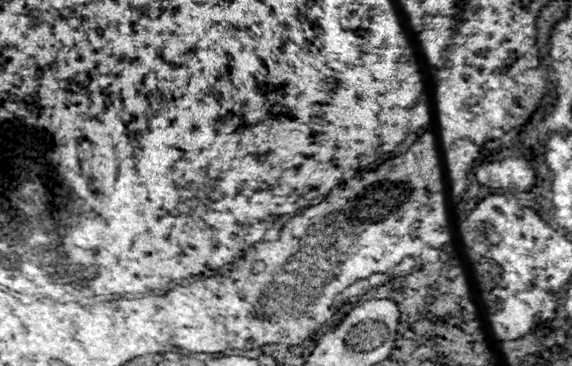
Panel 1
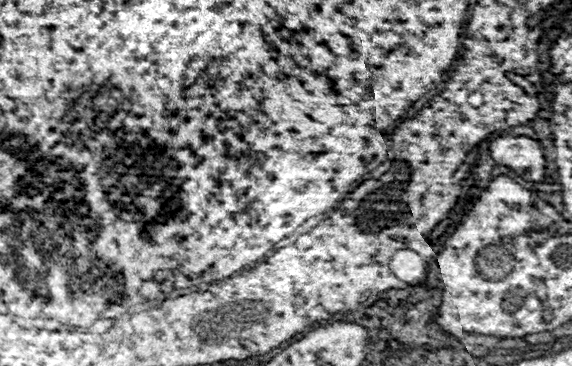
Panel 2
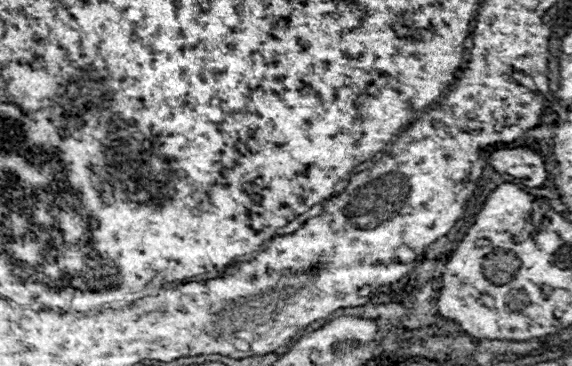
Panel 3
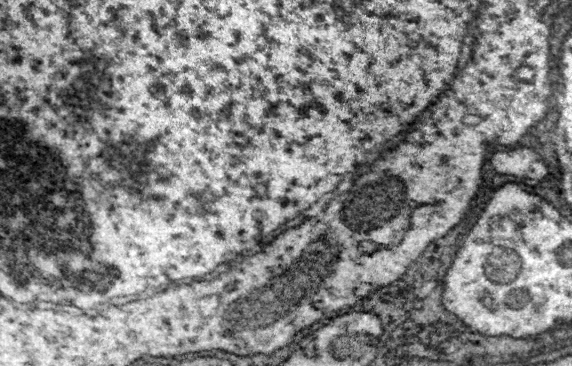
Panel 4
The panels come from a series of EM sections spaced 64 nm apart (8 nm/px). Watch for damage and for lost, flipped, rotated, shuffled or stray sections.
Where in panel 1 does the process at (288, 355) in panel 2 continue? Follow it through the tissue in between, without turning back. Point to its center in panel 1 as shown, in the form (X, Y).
(346, 350)

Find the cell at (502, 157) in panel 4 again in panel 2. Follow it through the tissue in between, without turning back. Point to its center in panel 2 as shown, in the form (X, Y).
(524, 155)

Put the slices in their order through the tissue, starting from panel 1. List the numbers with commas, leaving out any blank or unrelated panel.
1, 4, 3, 2

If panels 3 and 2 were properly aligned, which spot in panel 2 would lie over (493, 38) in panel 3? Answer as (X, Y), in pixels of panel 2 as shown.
(483, 39)

